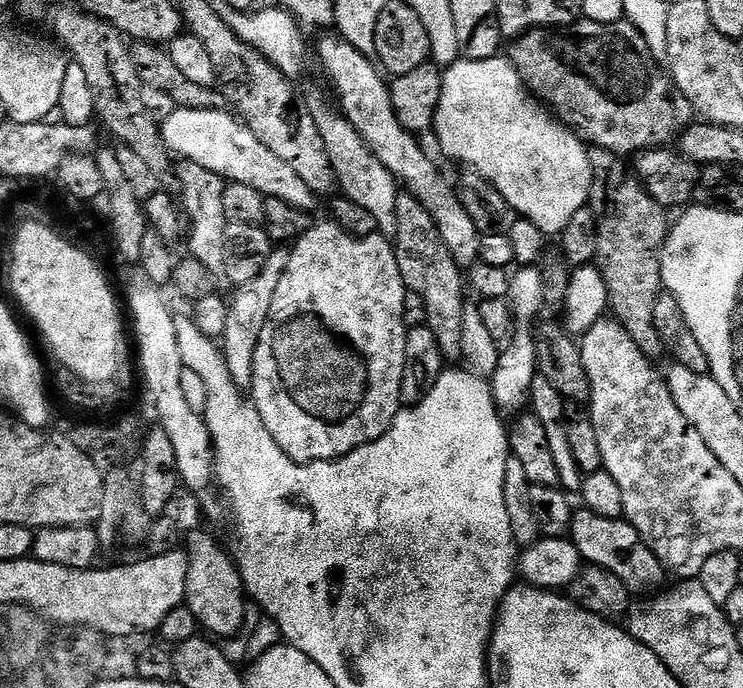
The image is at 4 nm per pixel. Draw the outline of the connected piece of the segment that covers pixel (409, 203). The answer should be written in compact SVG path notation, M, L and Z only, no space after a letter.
M400 194L397 198L397 230L394 236L394 247L398 258L398 270L404 279L405 289L414 292L424 303L426 326L438 338L440 352L445 361L459 361L462 350L462 314L466 307L466 276L460 265L454 262L446 242L434 226L434 218L411 194Z

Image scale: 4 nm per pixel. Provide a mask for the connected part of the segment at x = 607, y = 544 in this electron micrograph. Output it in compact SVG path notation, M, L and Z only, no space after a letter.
M586 507L572 513L572 526L570 529L572 545L580 552L581 561L598 568L609 568L622 582L626 582L629 590L636 588L659 589L666 577L664 563L650 550L648 545L640 539L638 530L627 519L611 520L594 514Z

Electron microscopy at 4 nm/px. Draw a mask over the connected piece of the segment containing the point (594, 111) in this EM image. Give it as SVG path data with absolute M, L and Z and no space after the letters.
M577 19L575 22L567 25L563 30L554 28L529 28L527 32L521 32L519 36L511 41L512 52L510 59L512 64L518 70L518 74L524 79L524 86L539 98L563 123L567 124L581 140L589 145L605 148L617 154L635 153L641 148L647 148L653 144L656 146L663 145L672 136L672 132L679 133L688 127L694 120L694 109L691 102L684 97L676 88L675 82L671 75L663 67L658 66L658 61L652 56L652 51L646 46L646 38L638 34L638 30L633 24L629 24L627 19L622 19L617 24L595 24L593 20Z

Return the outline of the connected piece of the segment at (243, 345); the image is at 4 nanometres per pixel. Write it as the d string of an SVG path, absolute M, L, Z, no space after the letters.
M277 247L270 254L266 266L254 278L239 285L236 293L230 296L228 317L226 318L226 334L222 337L222 351L226 358L226 366L230 366L230 378L241 390L251 389L254 378L254 350L258 346L258 338L262 338L262 326L270 318L270 306L274 306L274 293L278 290L278 282L282 282L282 274L288 265L290 252L287 247Z

